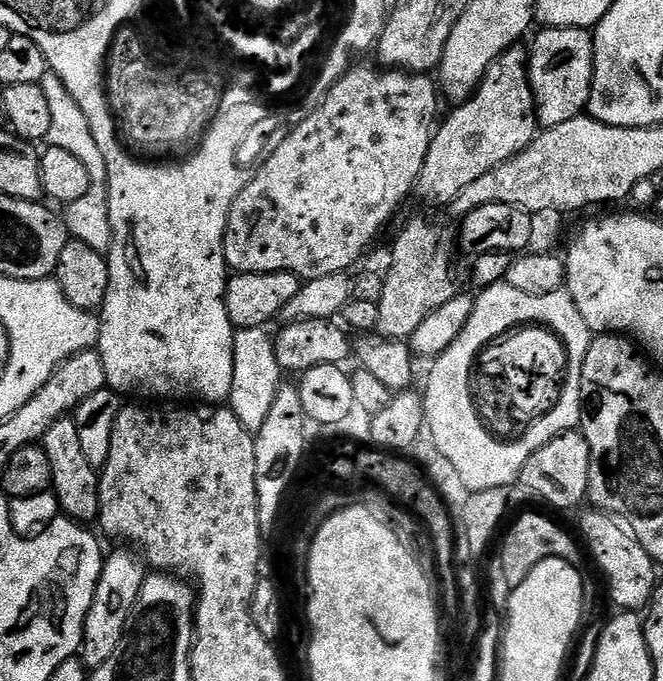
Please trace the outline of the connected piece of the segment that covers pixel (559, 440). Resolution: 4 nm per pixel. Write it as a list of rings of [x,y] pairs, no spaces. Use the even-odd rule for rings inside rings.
[[[579,431],[562,432],[546,446],[542,446],[522,466],[519,487],[524,487],[536,500],[549,504],[552,508],[572,508],[584,504],[588,494],[588,475],[590,474],[590,450],[588,443]]]

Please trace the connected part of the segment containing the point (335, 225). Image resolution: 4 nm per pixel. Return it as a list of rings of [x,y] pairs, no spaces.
[[[352,66],[349,68],[348,72],[345,73],[343,77],[333,86],[332,89],[326,94],[324,100],[318,107],[313,110],[308,115],[303,117],[300,125],[269,154],[268,157],[263,160],[262,163],[251,173],[250,179],[245,183],[243,190],[238,194],[238,198],[234,198],[234,202],[230,206],[230,214],[228,215],[228,221],[226,222],[226,230],[224,231],[224,262],[225,265],[233,273],[239,274],[245,272],[246,274],[274,274],[275,272],[289,272],[290,275],[300,277],[301,281],[307,282],[313,280],[314,278],[326,278],[330,274],[344,274],[349,270],[347,268],[352,268],[360,260],[360,255],[371,246],[376,240],[376,235],[383,230],[388,224],[388,219],[395,214],[400,208],[400,203],[413,193],[414,187],[416,185],[416,179],[420,176],[420,170],[424,165],[424,159],[426,158],[426,150],[428,149],[428,142],[432,139],[434,135],[434,123],[432,124],[432,115],[436,112],[436,96],[438,97],[438,88],[435,83],[432,84],[428,81],[429,77],[424,74],[405,74],[399,70],[379,70],[380,72],[375,72],[372,68],[357,68],[357,66]]]

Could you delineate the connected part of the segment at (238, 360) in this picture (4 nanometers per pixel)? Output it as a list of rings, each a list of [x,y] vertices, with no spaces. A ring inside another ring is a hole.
[[[241,328],[232,338],[233,374],[230,407],[245,431],[251,434],[255,434],[266,420],[270,406],[276,401],[276,392],[282,386],[282,373],[276,365],[274,344],[266,333],[264,328]]]

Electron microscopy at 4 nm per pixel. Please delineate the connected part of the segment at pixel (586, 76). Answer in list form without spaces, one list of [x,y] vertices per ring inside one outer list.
[[[541,27],[540,33],[532,40],[532,49],[527,49],[526,88],[530,93],[531,103],[534,105],[535,118],[541,129],[562,126],[562,122],[570,122],[575,116],[581,115],[588,106],[588,91],[592,85],[592,65],[590,63],[590,32],[587,28],[546,28]]]

